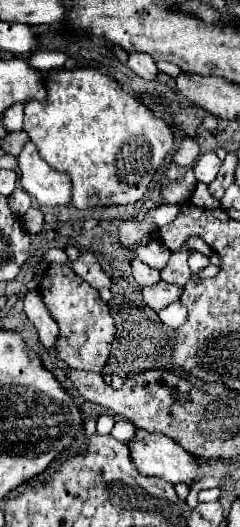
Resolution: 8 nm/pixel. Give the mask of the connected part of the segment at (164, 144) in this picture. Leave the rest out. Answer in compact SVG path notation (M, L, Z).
M78 68L78 70L54 70L48 78L46 78L46 90L48 90L48 102L36 102L30 100L24 106L24 130L28 132L30 140L38 146L40 156L58 172L66 172L72 180L72 206L76 208L96 208L96 206L112 206L112 204L134 204L146 198L148 188L154 180L154 174L162 168L166 156L172 154L174 150L174 130L162 120L156 118L146 106L142 106L132 94L128 94L116 80L100 74L98 70L90 70L90 68Z

